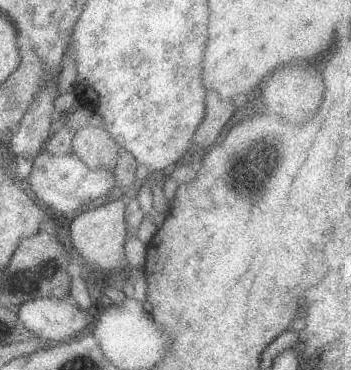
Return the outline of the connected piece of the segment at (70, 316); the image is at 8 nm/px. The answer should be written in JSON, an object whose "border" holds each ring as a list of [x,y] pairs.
{"border":[[[36,298],[18,306],[16,318],[34,336],[62,343],[79,337],[86,316],[69,298]]]}

